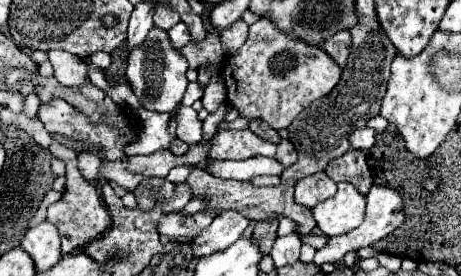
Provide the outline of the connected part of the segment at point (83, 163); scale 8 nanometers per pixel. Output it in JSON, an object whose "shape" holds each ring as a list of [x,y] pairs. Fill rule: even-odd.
{"shape":[[[80,153],[78,155],[78,167],[80,167],[80,173],[86,181],[94,181],[100,175],[100,169],[104,167],[104,163],[96,155]]]}

